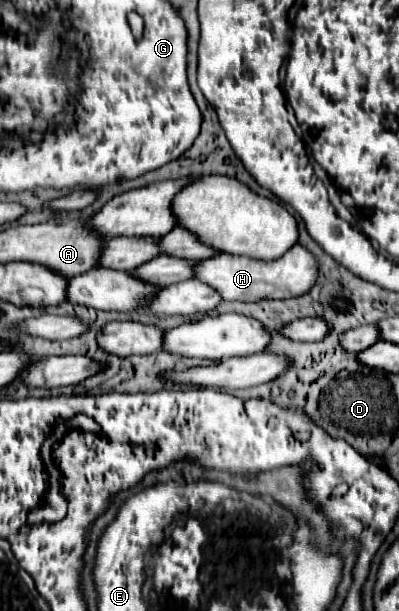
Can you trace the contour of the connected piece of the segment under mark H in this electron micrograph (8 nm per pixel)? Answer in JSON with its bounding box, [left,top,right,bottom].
[193,245,317,301]

